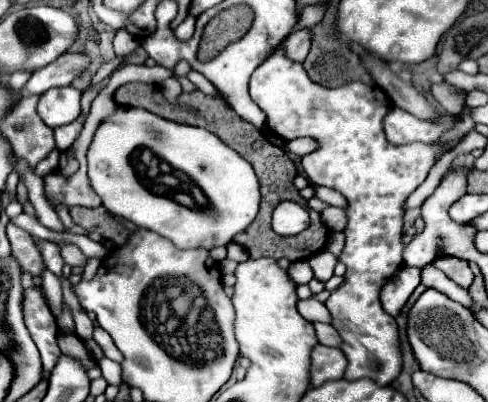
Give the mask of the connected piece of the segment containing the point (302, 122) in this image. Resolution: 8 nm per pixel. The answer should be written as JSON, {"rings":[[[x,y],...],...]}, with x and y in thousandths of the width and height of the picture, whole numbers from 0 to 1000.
{"rings":[[[568,119],[568,124],[518,179],[514,209],[510,209],[510,234],[514,234],[518,254],[547,284],[547,318],[551,318],[559,333],[568,333],[572,343],[621,343],[621,338],[629,338],[629,343],[645,343],[645,348],[650,348],[650,373],[641,373],[637,383],[629,383],[629,388],[617,393],[621,423],[629,428],[629,438],[633,438],[633,448],[637,448],[641,458],[658,458],[658,463],[682,468],[682,473],[691,473],[695,483],[703,483],[707,498],[711,498],[711,517],[707,517],[711,562],[707,562],[707,572],[703,572],[703,582],[707,582],[707,617],[703,617],[703,627],[699,627],[699,637],[695,637],[695,652],[703,652],[703,657],[711,662],[711,677],[707,677],[707,687],[703,687],[707,701],[703,701],[691,721],[678,726],[674,746],[666,751],[666,761],[670,761],[670,771],[678,776],[678,811],[695,826],[695,836],[699,836],[699,846],[703,846],[695,866],[699,866],[699,876],[711,886],[711,900],[715,900],[715,905],[711,905],[711,920],[707,920],[707,940],[711,940],[711,945],[760,940],[760,945],[768,945],[773,955],[793,960],[793,955],[801,955],[801,950],[818,935],[822,905],[826,905],[826,886],[822,886],[822,846],[818,846],[814,801],[809,801],[805,786],[797,786],[793,776],[785,776],[785,761],[781,761],[781,746],[777,746],[777,726],[781,726],[785,706],[793,706],[793,697],[801,697],[801,687],[809,687],[809,682],[818,677],[818,667],[826,667],[826,617],[830,617],[830,607],[826,607],[826,537],[830,537],[830,502],[834,502],[838,483],[850,478],[855,463],[875,443],[875,433],[879,433],[879,423],[887,418],[887,408],[895,403],[895,388],[904,383],[904,373],[908,373],[912,363],[920,363],[924,353],[936,353],[945,338],[936,338],[932,348],[920,348],[920,353],[891,358],[891,363],[883,363],[883,358],[826,358],[826,363],[809,363],[809,358],[801,358],[801,353],[793,348],[793,338],[789,338],[789,328],[785,328],[785,294],[789,294],[789,284],[801,274],[801,249],[797,249],[797,239],[793,239],[777,214],[768,214],[768,209],[744,209],[744,204],[715,204],[715,209],[703,209],[703,214],[695,214],[695,219],[666,219],[666,214],[654,214],[654,209],[645,209],[645,204],[629,189],[629,179],[621,174],[617,159],[592,149],[572,119]]]}

